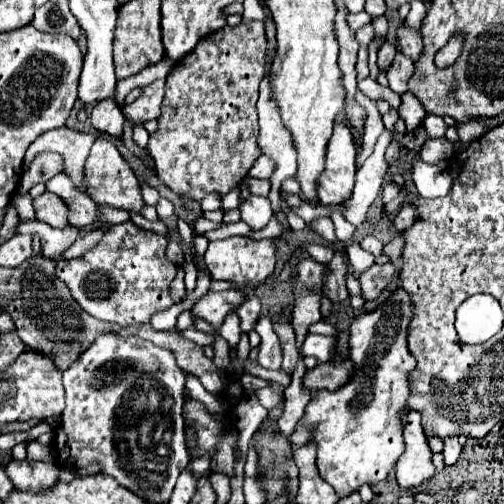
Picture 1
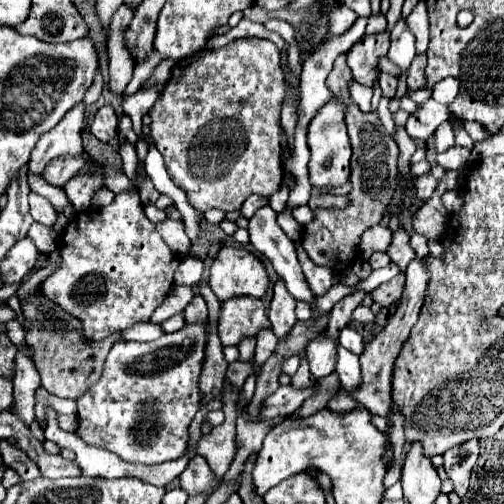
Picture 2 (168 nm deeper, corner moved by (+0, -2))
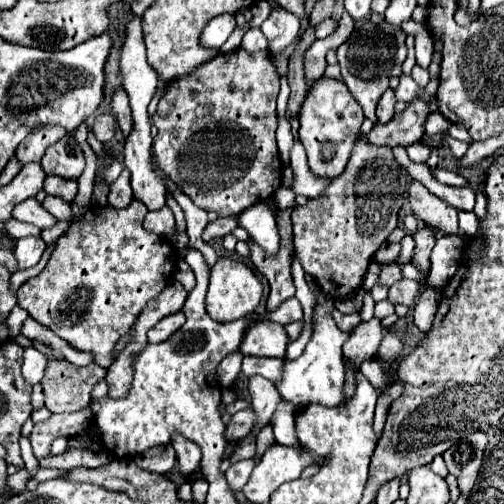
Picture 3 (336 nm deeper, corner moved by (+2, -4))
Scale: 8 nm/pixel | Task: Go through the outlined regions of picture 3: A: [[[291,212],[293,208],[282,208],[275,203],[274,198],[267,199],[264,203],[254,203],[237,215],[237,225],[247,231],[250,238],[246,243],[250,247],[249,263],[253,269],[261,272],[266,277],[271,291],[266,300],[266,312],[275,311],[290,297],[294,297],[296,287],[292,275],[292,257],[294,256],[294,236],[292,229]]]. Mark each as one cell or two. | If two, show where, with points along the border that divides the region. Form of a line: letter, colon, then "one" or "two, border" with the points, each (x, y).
A: two, border (264, 203), (275, 217), (279, 232), (279, 249), (275, 253), (267, 253), (249, 238)

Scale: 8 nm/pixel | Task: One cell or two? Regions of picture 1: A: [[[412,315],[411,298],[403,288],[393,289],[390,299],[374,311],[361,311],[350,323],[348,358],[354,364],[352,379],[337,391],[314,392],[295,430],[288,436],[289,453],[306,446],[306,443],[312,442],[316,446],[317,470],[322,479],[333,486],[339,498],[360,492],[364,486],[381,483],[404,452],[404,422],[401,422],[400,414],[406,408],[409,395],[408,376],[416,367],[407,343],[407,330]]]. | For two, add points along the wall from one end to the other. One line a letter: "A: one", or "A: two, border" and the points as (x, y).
A: one

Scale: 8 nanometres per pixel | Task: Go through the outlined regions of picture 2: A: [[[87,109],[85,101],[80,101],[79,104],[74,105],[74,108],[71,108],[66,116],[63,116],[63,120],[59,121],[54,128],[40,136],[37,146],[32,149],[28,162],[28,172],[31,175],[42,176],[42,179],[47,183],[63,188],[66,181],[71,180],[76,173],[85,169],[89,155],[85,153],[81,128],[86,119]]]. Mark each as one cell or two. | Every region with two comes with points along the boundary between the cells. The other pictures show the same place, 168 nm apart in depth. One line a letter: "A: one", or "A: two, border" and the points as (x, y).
A: two, border (85, 153), (80, 156), (70, 154), (55, 156), (42, 169), (42, 175)

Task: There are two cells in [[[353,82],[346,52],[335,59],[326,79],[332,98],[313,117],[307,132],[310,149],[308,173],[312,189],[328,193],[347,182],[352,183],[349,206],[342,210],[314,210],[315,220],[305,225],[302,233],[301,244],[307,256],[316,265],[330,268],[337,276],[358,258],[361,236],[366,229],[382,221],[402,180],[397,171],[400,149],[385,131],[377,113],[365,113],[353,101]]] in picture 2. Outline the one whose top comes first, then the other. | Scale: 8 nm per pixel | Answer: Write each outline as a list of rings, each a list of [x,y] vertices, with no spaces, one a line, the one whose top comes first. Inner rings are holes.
[[[347,52],[339,55],[333,62],[332,71],[326,79],[327,88],[332,98],[342,104],[345,110],[344,121],[351,142],[351,177],[352,183],[349,206],[342,210],[314,210],[315,220],[305,225],[301,244],[310,257],[319,266],[325,266],[337,276],[341,275],[358,258],[358,245],[366,229],[382,221],[392,204],[393,193],[400,189],[401,178],[398,174],[397,159],[399,148],[396,141],[385,131],[379,116],[375,112],[365,113],[359,109],[351,95],[354,82],[351,68],[347,61]]]
[[[331,98],[309,123],[307,132],[307,144],[310,149],[309,182],[312,189],[318,190],[320,193],[328,193],[336,187],[342,187],[351,177],[352,148],[344,121],[345,110],[346,108],[342,104]]]

